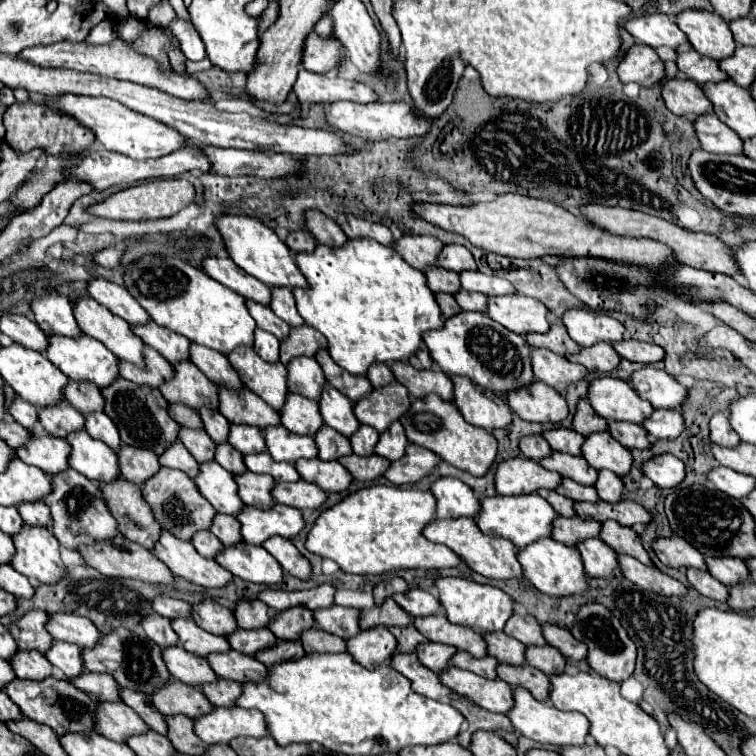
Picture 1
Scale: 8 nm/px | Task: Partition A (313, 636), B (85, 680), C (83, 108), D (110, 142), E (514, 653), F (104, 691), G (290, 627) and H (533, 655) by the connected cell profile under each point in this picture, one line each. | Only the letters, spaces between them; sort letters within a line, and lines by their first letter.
A
B F
C D
E
G
H

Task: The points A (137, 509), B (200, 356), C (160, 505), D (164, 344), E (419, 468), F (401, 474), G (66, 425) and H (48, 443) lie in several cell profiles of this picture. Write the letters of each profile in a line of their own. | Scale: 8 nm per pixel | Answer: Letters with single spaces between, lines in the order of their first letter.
A
B
C
D
E F
G
H

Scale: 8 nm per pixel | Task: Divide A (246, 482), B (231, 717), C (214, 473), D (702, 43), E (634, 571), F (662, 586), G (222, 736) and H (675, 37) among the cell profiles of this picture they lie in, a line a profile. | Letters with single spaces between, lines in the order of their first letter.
A
B G
C
D
E F
H

